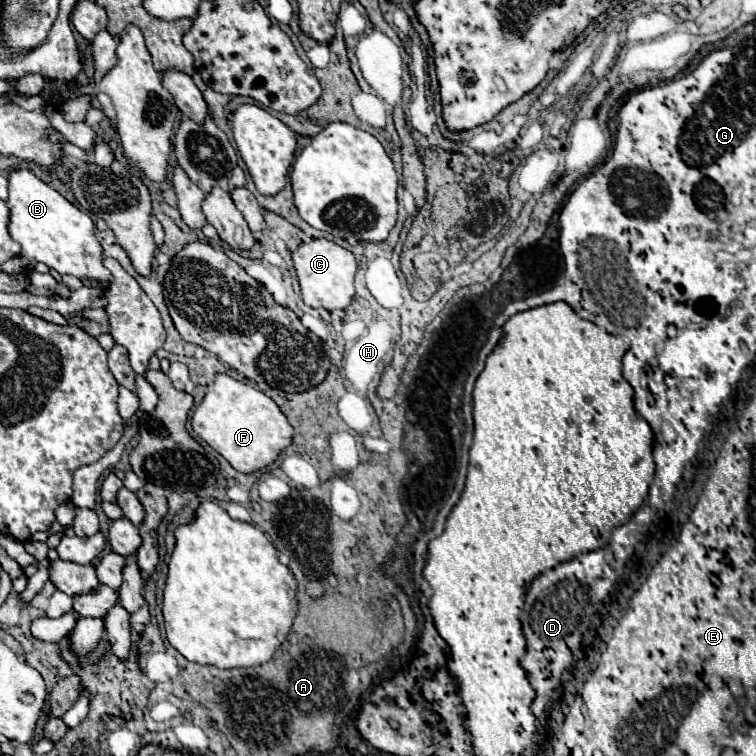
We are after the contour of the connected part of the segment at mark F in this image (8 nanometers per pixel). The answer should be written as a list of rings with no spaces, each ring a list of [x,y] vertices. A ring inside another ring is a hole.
[[[217,373],[211,389],[203,401],[193,409],[193,431],[219,455],[223,455],[233,469],[241,473],[253,473],[271,465],[277,455],[291,445],[293,429],[277,403],[265,393],[231,379],[225,373]]]

